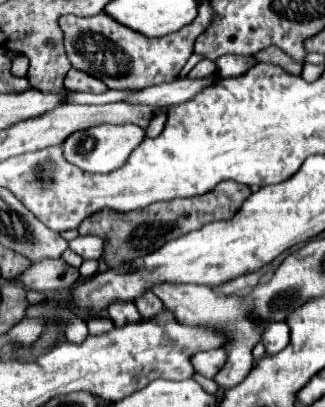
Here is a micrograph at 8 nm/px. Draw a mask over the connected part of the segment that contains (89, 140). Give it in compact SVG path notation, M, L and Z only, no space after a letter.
M98 125L68 135L66 141L62 143L62 149L64 149L64 157L72 165L88 173L110 173L112 169L118 169L128 161L130 153L142 139L144 139L144 129L136 125Z

